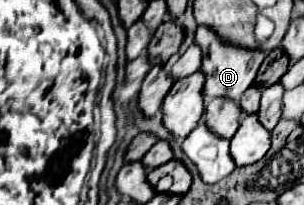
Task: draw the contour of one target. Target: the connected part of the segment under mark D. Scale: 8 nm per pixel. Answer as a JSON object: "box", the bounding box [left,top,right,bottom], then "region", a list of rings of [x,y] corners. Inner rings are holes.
{"box":[194,26,264,100],"region":[[[200,26],[196,30],[196,38],[194,44],[200,46],[202,50],[202,66],[200,72],[204,74],[204,86],[202,86],[202,94],[206,98],[230,98],[230,100],[238,100],[254,82],[256,72],[264,60],[264,52],[262,50],[246,50],[246,48],[236,48],[236,46],[228,46],[222,40],[218,40],[218,36],[206,28]]]}

